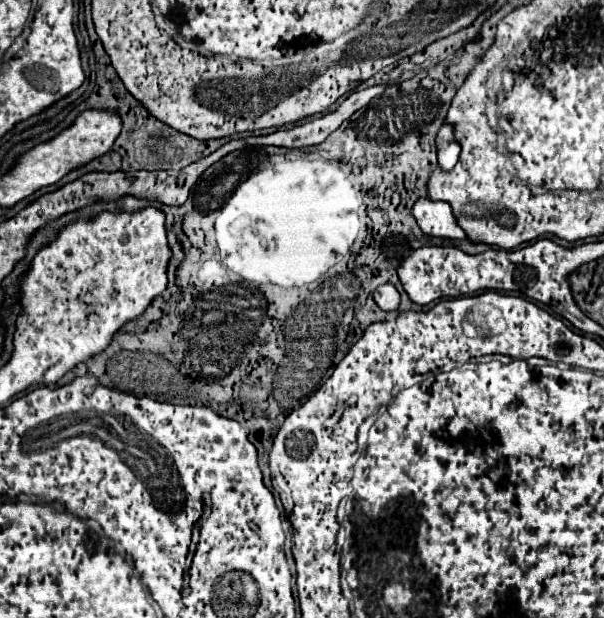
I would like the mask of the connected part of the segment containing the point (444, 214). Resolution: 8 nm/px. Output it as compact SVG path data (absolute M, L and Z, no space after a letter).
M419 197L411 209L417 225L433 237L449 237L449 239L467 239L467 233L455 223L455 215L449 203L433 201L429 197Z

